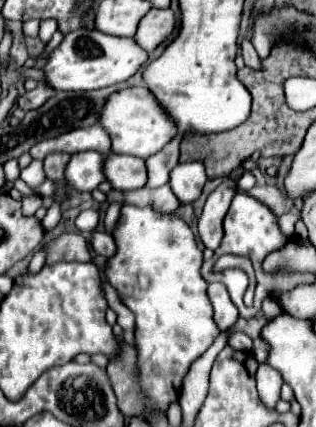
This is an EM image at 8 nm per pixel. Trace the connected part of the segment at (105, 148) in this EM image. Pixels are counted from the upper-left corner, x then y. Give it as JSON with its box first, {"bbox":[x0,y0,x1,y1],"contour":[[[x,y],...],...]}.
{"bbox":[31,125,111,159],"contour":[[[91,125],[87,129],[75,129],[69,133],[63,133],[59,137],[51,137],[47,141],[39,141],[31,147],[33,159],[45,159],[47,153],[63,151],[63,153],[77,153],[77,151],[97,151],[97,153],[109,153],[111,141],[107,133],[99,125]]]}

